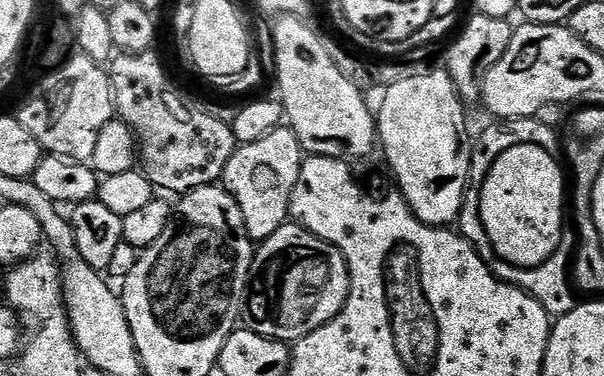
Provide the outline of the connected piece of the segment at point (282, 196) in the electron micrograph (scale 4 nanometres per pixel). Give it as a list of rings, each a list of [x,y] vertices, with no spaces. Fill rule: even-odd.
[[[281,124],[253,142],[237,145],[225,166],[222,185],[242,208],[246,232],[253,243],[265,242],[280,226],[289,221],[288,201],[300,175],[302,149],[295,133],[287,124]]]

